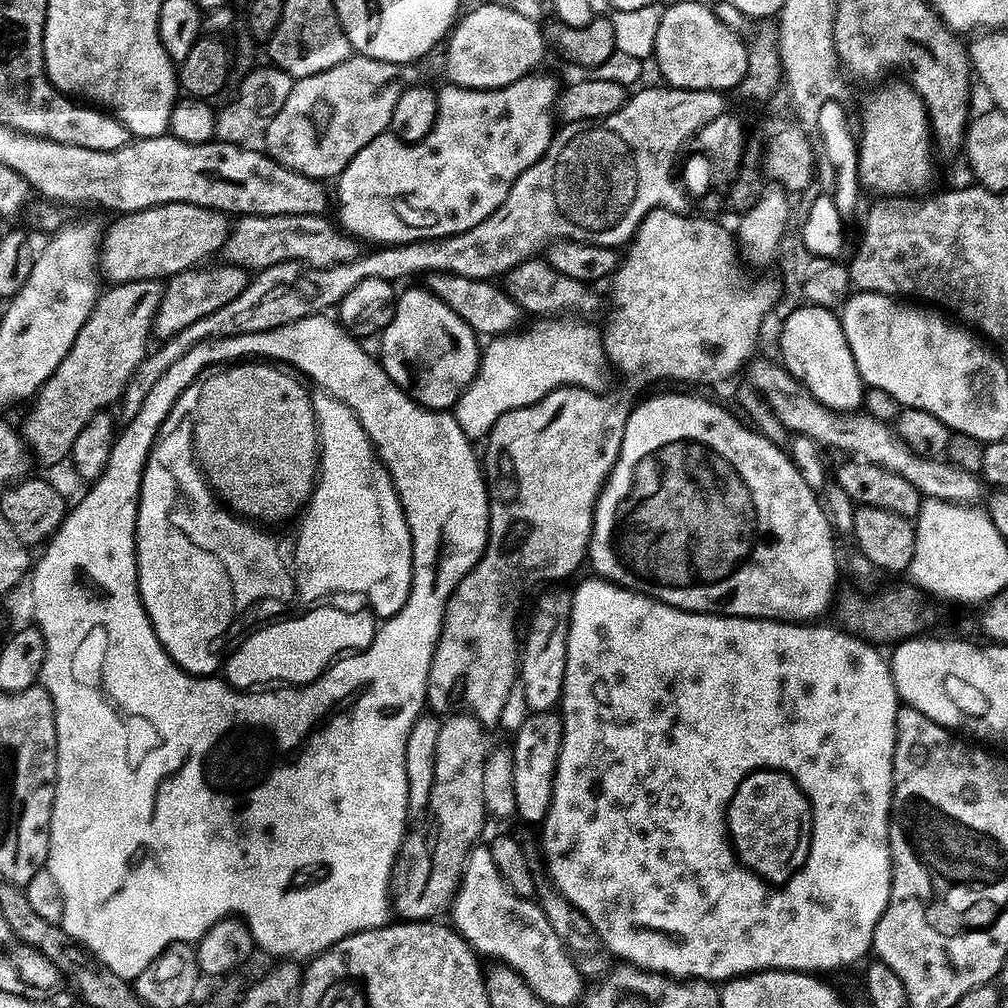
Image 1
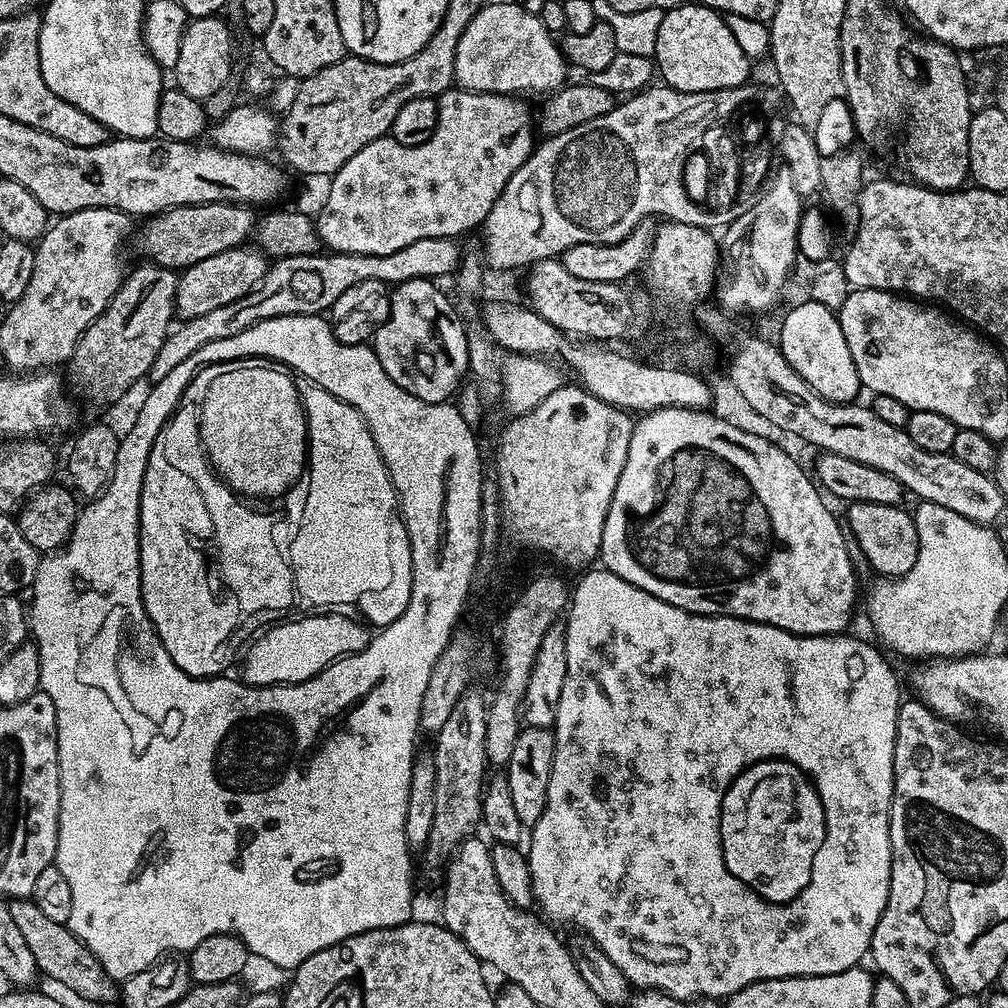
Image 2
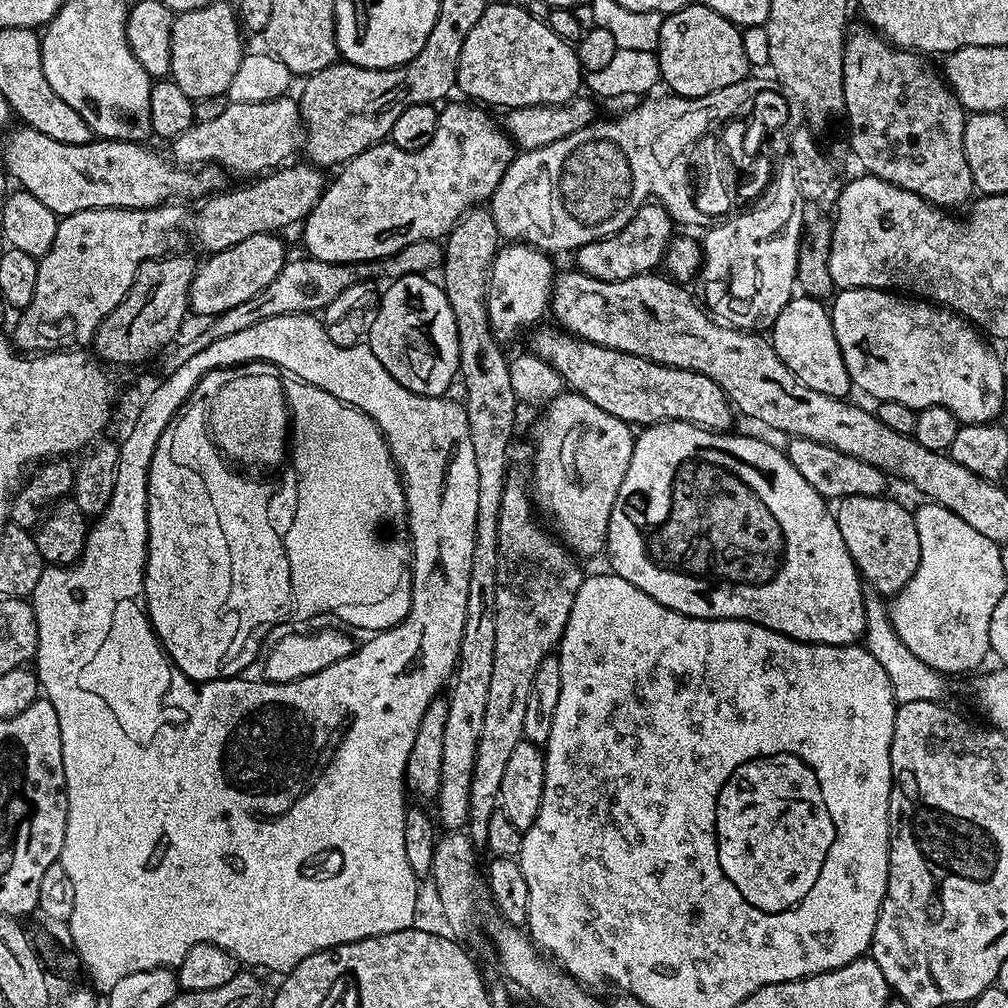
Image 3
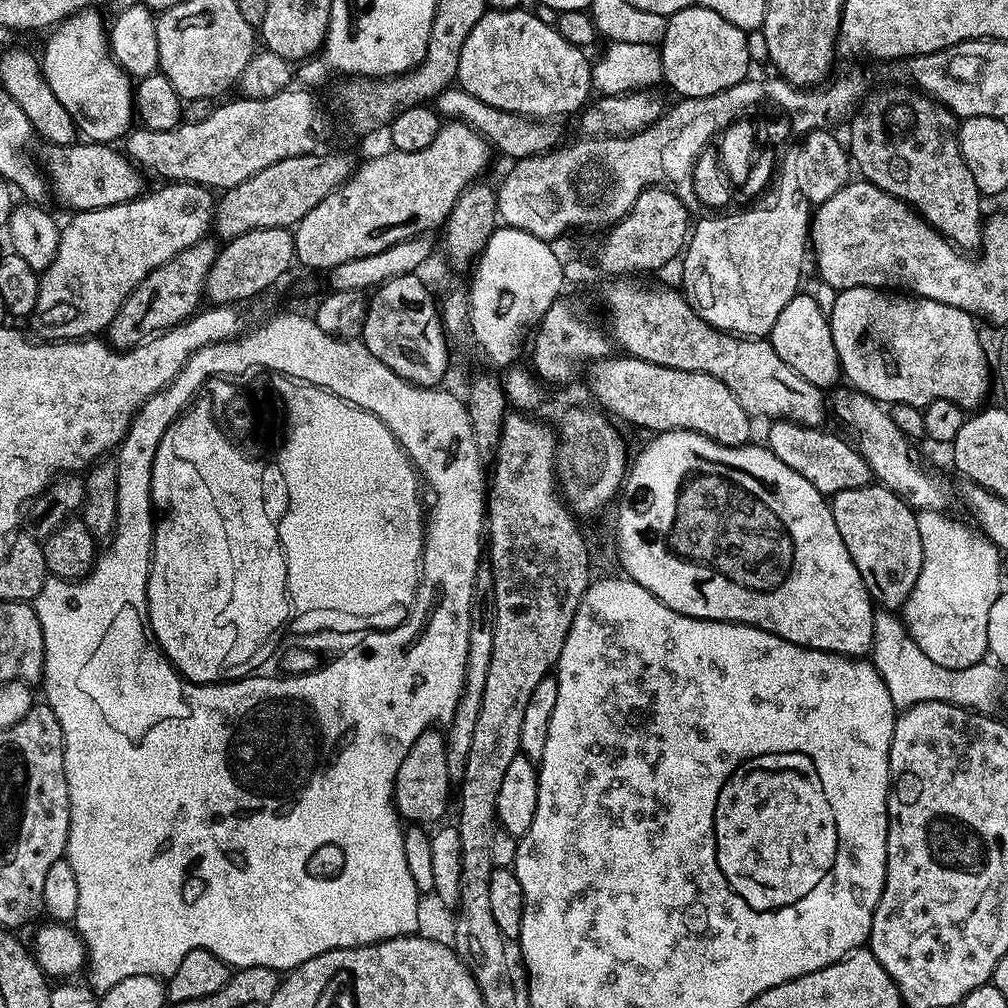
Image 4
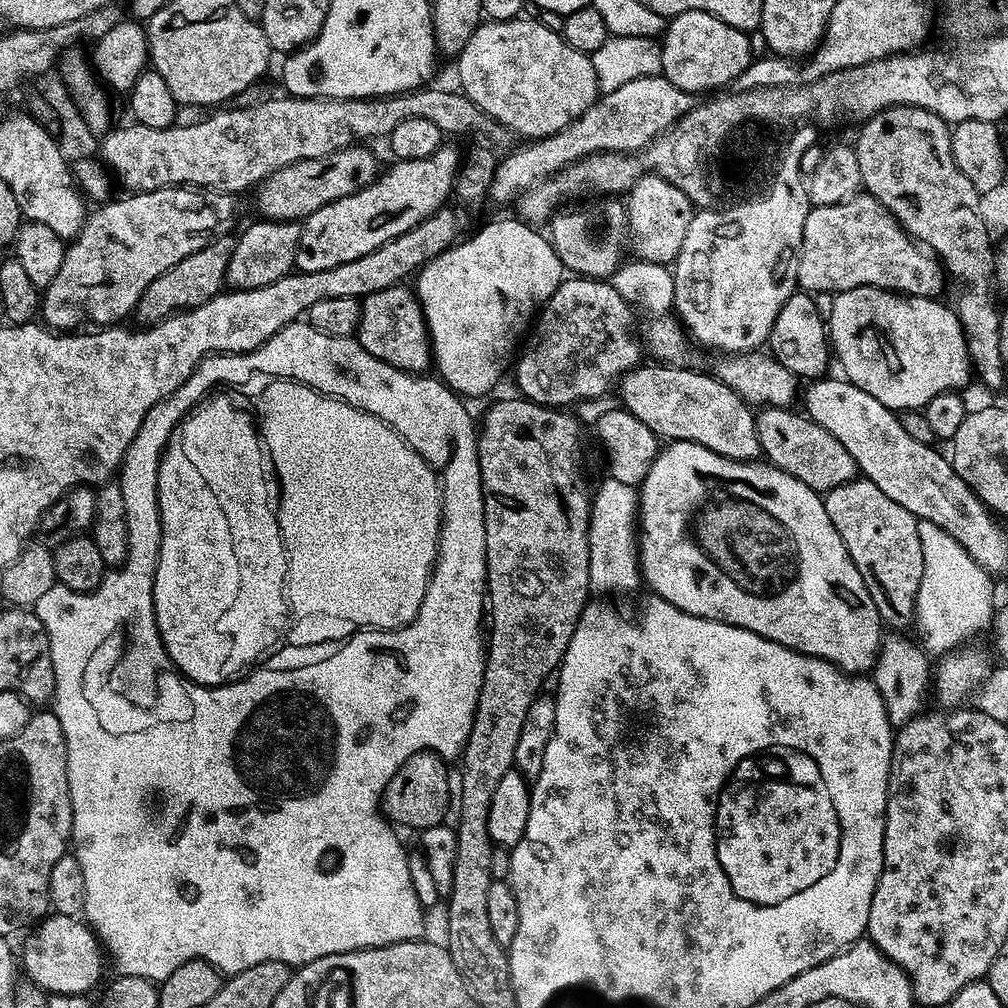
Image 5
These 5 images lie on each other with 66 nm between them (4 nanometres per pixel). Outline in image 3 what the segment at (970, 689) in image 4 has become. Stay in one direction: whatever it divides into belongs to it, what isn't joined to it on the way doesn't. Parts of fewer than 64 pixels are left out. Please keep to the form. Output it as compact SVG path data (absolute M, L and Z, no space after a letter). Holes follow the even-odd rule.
M861 581L864 634L862 642L864 647L874 658L881 663L890 680L891 690L899 705L914 701L934 701L938 702L946 697L947 680L941 673L934 671L930 666L926 666L920 658L915 657L894 630L893 624L889 620L887 601L878 590L874 589L870 583Z

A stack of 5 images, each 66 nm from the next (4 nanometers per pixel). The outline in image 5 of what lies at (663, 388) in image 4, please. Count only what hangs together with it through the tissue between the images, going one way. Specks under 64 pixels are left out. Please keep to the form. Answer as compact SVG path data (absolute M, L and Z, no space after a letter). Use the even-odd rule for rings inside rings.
M663 362L641 363L618 385L621 405L653 431L661 441L698 442L735 460L754 460L761 455L753 409L730 386L707 371L678 368Z

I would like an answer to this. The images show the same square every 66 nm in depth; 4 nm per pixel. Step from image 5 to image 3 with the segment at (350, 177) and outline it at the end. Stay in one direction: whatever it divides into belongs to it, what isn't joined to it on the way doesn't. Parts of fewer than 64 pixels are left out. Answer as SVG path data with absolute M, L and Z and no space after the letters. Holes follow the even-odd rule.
M289 163L253 179L256 180L253 184L209 195L201 203L205 204L197 210L196 221L192 224L192 236L196 239L197 246L204 254L221 252L230 246L238 246L238 242L254 234L276 234L281 231L279 228L299 225L316 205L320 193L326 187L325 173L311 163L303 163Z

